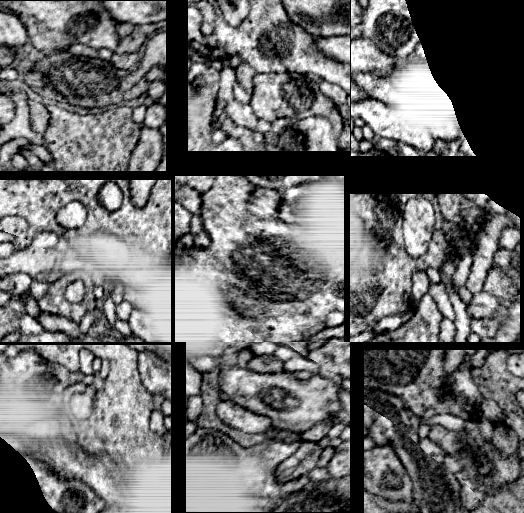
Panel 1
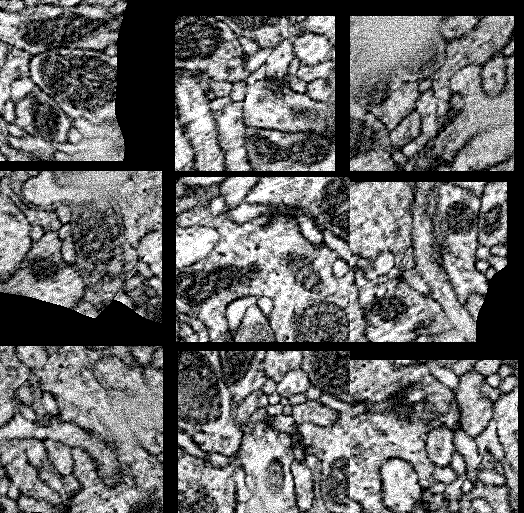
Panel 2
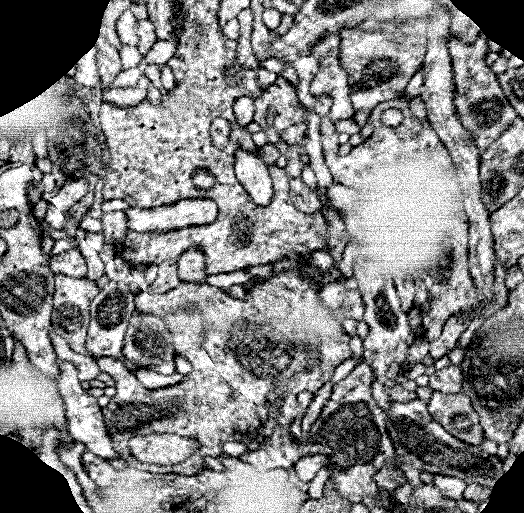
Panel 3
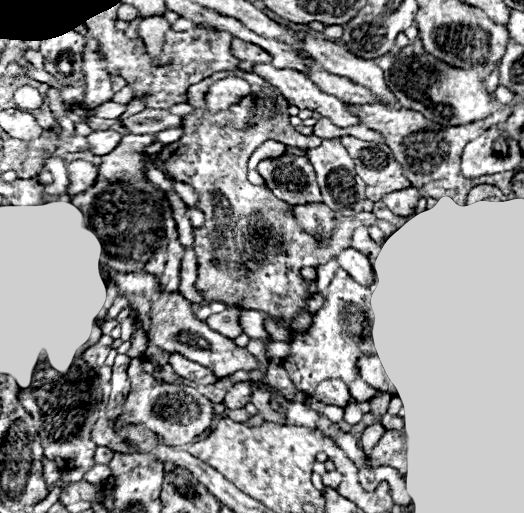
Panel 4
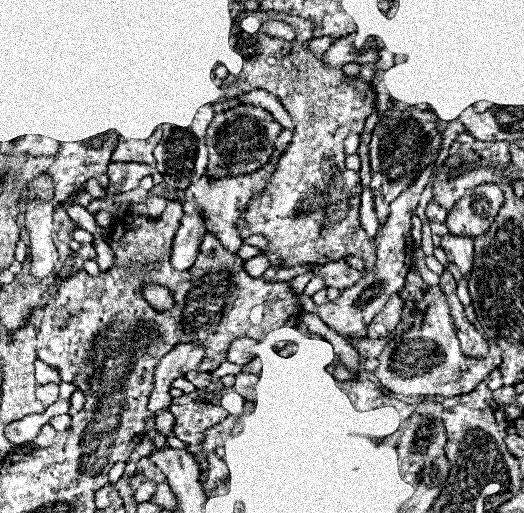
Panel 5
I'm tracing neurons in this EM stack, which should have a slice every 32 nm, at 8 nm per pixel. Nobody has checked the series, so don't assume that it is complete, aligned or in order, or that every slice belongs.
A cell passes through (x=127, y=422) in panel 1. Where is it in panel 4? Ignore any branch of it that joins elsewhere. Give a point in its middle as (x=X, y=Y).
(x=272, y=469)

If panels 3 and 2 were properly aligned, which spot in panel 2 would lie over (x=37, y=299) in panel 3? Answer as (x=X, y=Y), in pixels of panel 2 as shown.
(x=360, y=125)

